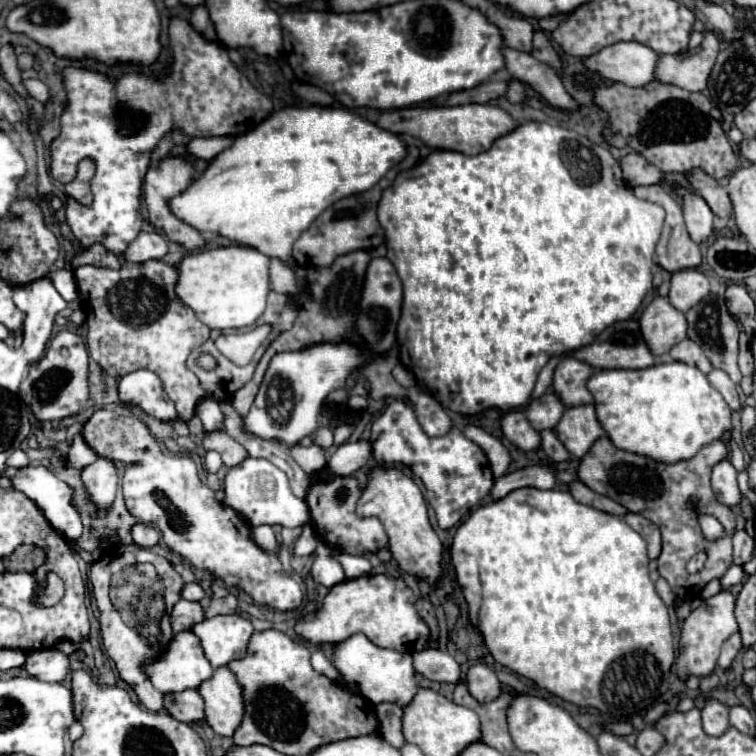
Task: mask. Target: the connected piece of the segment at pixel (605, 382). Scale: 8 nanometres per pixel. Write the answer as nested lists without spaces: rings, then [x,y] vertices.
[[[657,363],[641,371],[601,369],[587,383],[595,397],[597,417],[615,447],[653,457],[655,461],[677,463],[717,441],[731,431],[731,409],[711,387],[707,375],[685,363]]]

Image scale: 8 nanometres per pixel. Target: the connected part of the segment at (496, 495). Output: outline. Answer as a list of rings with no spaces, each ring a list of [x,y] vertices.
[[[533,465],[533,467],[525,467],[521,471],[513,471],[507,473],[499,479],[495,479],[493,485],[493,499],[501,499],[507,493],[511,493],[513,489],[519,487],[537,487],[537,489],[553,489],[555,487],[555,471],[551,467],[541,467],[541,465]]]

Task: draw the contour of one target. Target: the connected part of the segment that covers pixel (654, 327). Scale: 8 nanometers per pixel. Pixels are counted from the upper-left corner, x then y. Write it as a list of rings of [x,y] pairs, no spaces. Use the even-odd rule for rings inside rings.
[[[655,297],[639,317],[643,339],[649,349],[663,357],[669,349],[687,337],[687,321],[681,311],[677,311],[667,297]]]

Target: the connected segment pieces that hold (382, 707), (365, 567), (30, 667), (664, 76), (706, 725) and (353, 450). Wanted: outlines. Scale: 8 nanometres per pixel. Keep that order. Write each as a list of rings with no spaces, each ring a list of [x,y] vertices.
[[[377,703],[375,705],[377,709],[377,719],[379,719],[379,731],[381,735],[397,749],[403,747],[405,743],[405,737],[401,733],[401,727],[403,727],[403,709],[399,705],[393,705],[393,703]]]
[[[337,553],[337,555],[333,555],[333,557],[335,557],[335,559],[341,563],[341,567],[345,569],[345,577],[347,577],[347,579],[365,577],[365,575],[371,573],[371,563],[369,563],[369,559],[363,557],[363,555],[355,557],[355,555],[349,555],[349,553]]]
[[[55,649],[33,651],[27,655],[23,669],[37,679],[43,681],[63,681],[69,671],[69,655],[59,653]]]
[[[705,33],[705,41],[687,53],[663,55],[657,63],[657,79],[661,83],[677,85],[685,91],[703,91],[707,87],[709,73],[719,53],[719,39],[713,33]]]
[[[707,699],[703,711],[703,729],[707,735],[711,737],[719,737],[721,733],[725,733],[725,729],[729,729],[729,707],[719,703],[717,699]]]
[[[355,441],[343,443],[329,459],[329,467],[333,475],[353,475],[357,469],[365,467],[371,457],[371,443],[369,441]]]

